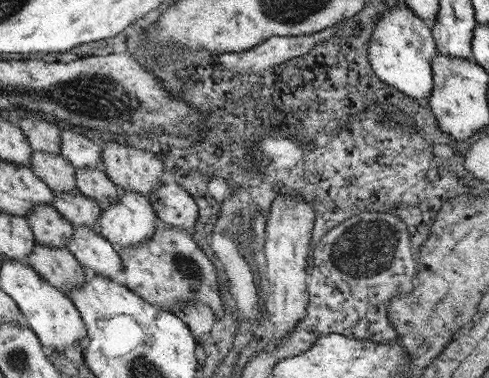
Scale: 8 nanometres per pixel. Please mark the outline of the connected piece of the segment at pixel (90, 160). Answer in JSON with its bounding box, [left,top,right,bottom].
[61,131,99,169]

